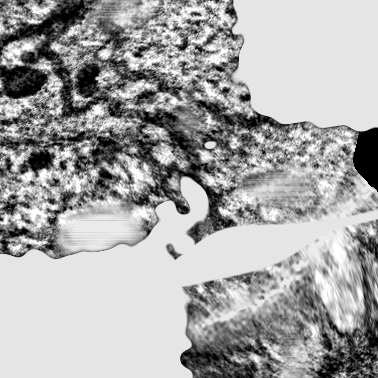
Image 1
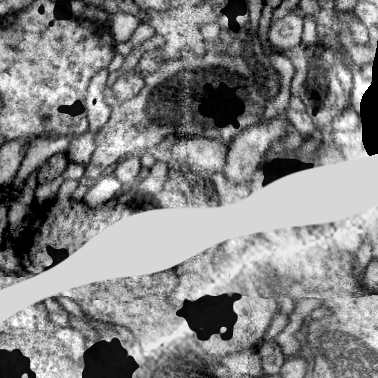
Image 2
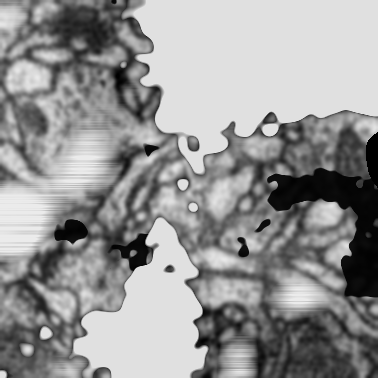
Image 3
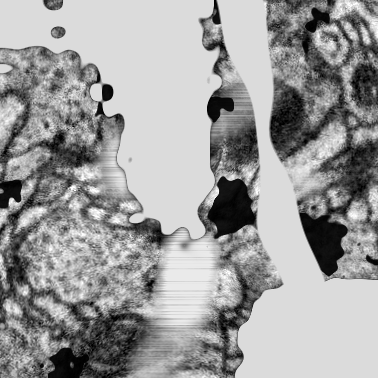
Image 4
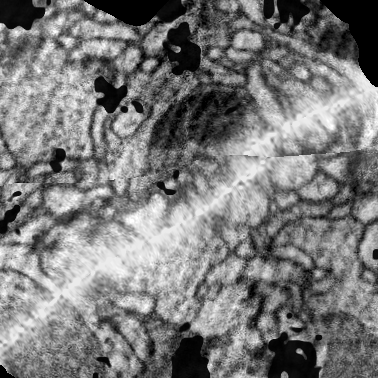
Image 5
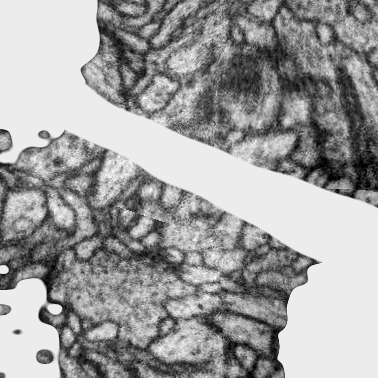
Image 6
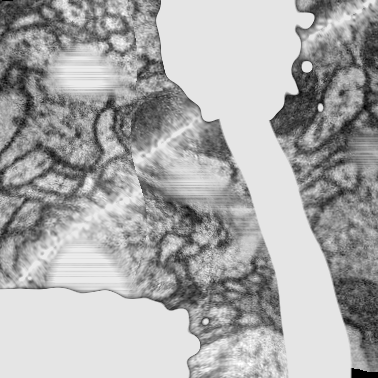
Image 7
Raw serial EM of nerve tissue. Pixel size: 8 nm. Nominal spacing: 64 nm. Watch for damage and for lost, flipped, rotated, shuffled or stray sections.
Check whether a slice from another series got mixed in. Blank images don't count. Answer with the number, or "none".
1

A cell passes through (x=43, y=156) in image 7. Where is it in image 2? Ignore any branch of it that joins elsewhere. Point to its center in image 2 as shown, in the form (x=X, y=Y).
(x=6, y=165)

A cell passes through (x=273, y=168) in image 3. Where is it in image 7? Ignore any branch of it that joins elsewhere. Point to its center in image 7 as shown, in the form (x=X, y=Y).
(x=346, y=175)

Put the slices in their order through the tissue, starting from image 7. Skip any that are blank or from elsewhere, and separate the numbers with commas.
7, 4, 2, 5, 6, 3

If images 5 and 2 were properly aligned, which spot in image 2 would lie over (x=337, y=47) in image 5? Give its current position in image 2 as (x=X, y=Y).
(x=326, y=2)

